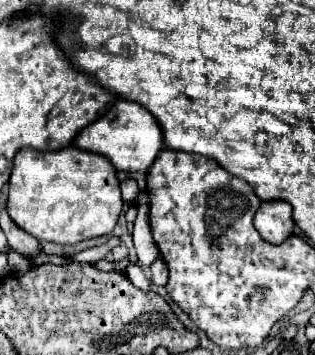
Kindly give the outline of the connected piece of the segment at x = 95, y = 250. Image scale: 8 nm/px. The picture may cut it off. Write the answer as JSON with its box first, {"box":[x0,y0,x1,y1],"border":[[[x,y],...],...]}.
{"box":[63,237,122,263],"border":[[[111,237],[105,244],[85,249],[76,254],[64,254],[63,256],[78,263],[95,263],[104,259],[106,255],[122,241],[118,237]]]}

